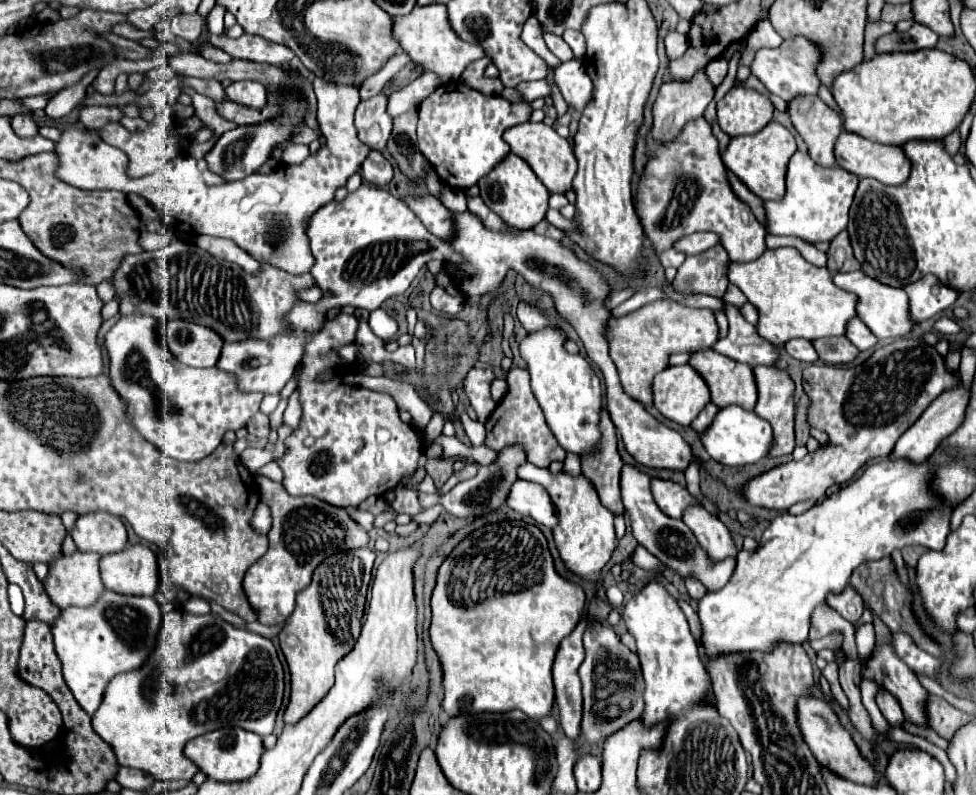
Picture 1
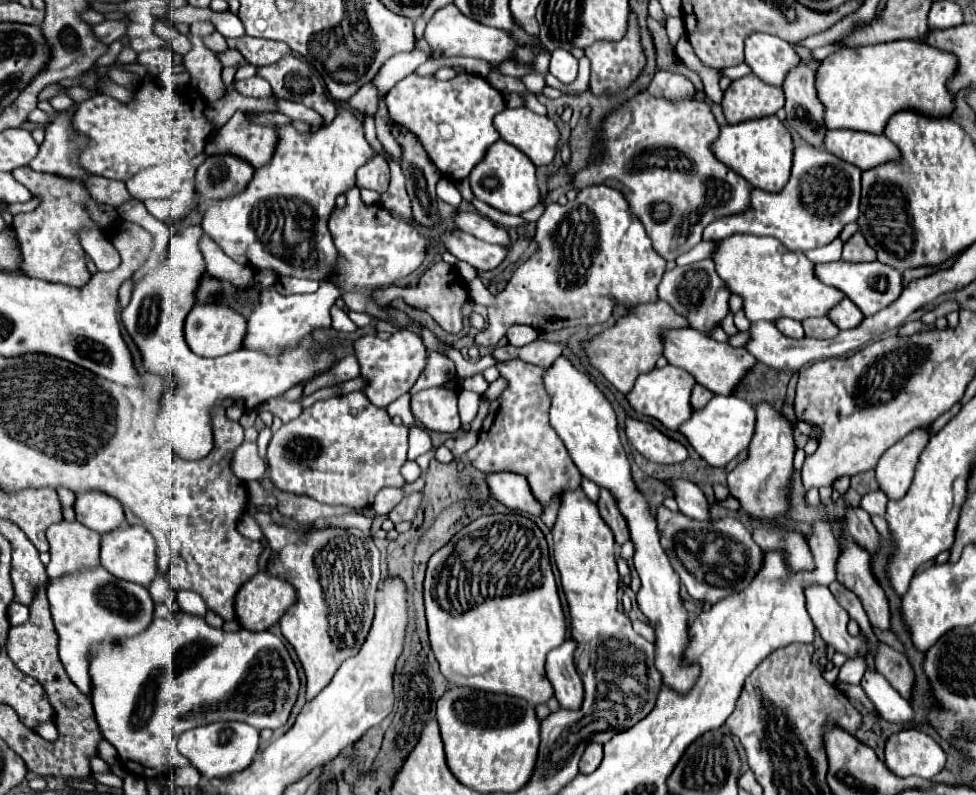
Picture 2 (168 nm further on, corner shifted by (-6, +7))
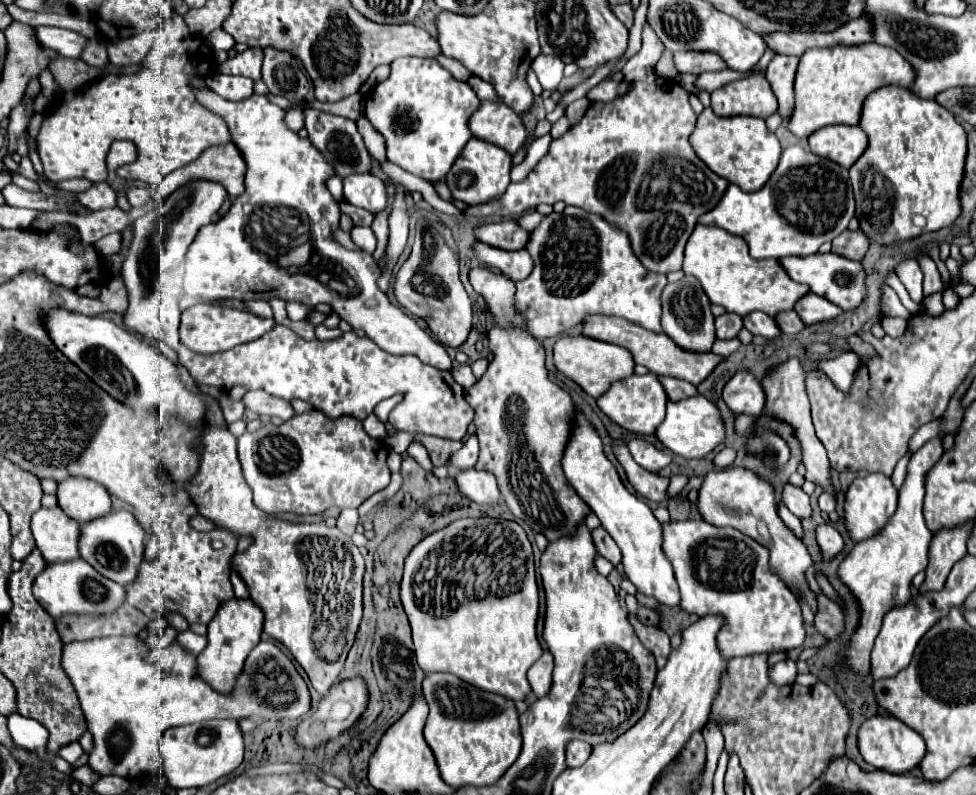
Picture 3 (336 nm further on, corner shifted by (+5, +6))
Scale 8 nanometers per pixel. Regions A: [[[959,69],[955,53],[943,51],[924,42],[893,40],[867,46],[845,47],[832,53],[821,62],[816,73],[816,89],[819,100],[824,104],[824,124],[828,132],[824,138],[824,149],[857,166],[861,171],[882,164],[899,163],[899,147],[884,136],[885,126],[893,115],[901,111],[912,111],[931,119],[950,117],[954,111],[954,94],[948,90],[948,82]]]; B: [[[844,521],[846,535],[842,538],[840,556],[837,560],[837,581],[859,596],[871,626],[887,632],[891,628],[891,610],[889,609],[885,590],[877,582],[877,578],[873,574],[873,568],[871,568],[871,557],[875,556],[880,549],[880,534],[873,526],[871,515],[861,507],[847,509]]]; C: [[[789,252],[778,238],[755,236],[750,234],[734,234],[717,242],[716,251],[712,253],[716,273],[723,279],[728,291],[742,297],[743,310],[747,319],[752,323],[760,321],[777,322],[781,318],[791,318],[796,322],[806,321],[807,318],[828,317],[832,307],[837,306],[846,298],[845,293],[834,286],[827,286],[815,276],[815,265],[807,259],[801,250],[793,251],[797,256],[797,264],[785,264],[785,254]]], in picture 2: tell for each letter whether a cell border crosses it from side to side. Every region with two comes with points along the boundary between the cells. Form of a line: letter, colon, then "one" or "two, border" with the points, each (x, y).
A: two, border (828, 130), (847, 128), (883, 134)
B: two, border (846, 535), (852, 537), (871, 556)
C: one

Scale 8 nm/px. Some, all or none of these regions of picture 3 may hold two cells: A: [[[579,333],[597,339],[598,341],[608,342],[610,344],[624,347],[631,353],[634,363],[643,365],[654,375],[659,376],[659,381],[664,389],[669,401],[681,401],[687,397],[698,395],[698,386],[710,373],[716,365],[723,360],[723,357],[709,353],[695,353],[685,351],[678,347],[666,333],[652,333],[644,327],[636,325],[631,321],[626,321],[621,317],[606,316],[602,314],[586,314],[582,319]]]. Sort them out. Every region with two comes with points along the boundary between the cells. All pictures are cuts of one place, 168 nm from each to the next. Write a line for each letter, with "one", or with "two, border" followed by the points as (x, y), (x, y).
A: two, border (659, 376), (668, 375), (683, 378), (695, 386)

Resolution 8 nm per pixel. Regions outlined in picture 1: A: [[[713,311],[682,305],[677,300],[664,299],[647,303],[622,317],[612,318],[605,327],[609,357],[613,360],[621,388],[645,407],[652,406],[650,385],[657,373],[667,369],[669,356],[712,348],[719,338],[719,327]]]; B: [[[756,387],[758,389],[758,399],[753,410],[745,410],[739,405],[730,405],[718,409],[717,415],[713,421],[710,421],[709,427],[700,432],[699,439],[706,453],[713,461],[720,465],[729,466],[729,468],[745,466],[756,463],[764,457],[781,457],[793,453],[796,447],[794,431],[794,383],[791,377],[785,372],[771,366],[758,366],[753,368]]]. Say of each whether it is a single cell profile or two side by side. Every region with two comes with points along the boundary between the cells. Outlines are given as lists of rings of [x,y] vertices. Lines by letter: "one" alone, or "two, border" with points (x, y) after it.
A: one
B: two, border (751, 410), (768, 422), (772, 437), (769, 443), (768, 455)

